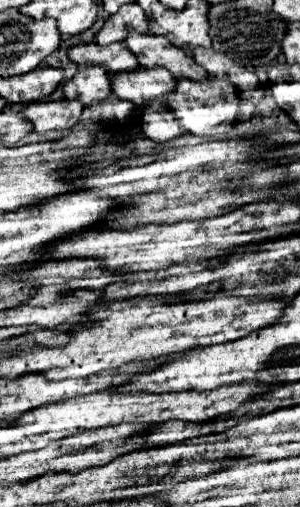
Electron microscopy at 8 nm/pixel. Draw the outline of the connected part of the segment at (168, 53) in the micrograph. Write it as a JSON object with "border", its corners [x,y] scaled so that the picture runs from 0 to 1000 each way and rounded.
{"border":[[[433,63],[433,71],[420,71],[420,91],[433,95],[433,103],[447,103],[467,130],[480,130],[480,134],[540,130],[540,134],[567,138],[580,150],[600,150],[603,118],[647,120],[610,99],[567,87],[567,79],[520,71],[520,67]]]}

